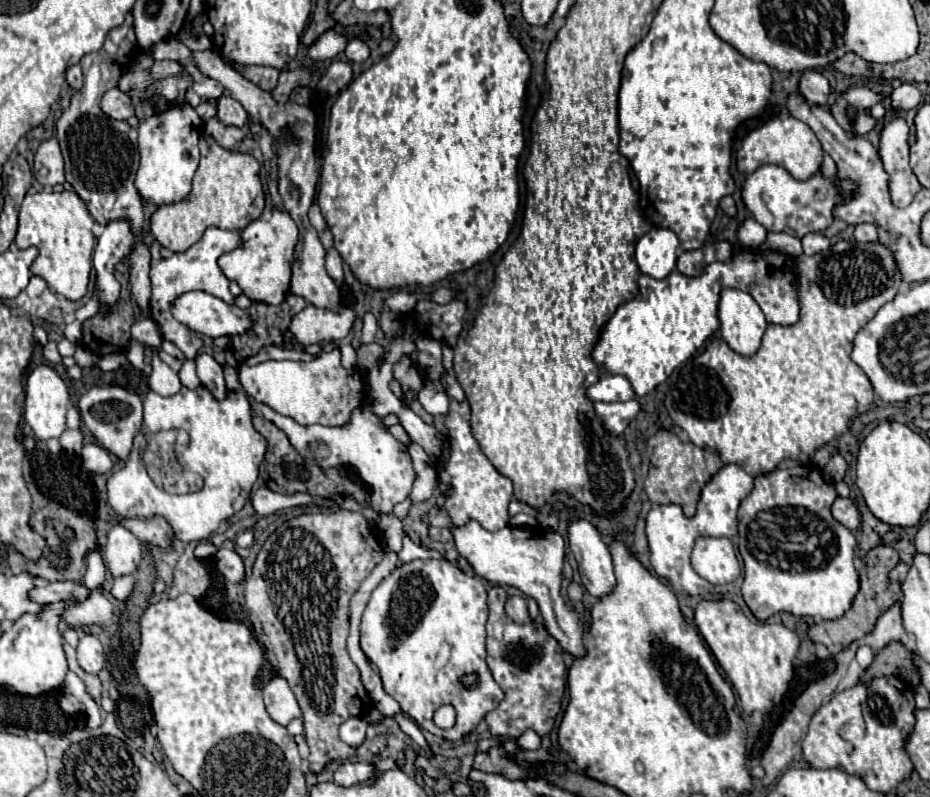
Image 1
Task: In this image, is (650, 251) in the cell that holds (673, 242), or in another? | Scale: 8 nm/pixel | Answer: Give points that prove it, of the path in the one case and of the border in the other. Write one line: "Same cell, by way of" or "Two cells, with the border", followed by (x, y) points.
Same cell, by way of (661, 244)

